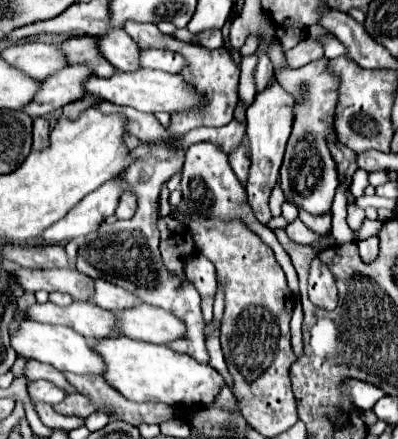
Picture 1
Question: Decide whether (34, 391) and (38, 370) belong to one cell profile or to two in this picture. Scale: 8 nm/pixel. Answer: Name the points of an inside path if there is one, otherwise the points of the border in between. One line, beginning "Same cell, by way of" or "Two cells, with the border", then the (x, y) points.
Two cells, with the border (29, 383), (41, 379), (46, 379), (50, 382), (53, 382), (56, 386), (59, 386), (63, 391), (65, 391), (67, 395)

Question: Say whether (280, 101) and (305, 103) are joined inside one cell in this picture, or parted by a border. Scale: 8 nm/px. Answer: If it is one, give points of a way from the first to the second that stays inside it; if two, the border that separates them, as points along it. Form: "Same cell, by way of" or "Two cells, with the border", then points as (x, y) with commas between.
Two cells, with the border (275, 81), (278, 81), (296, 99), (292, 133), (285, 149), (278, 181)

